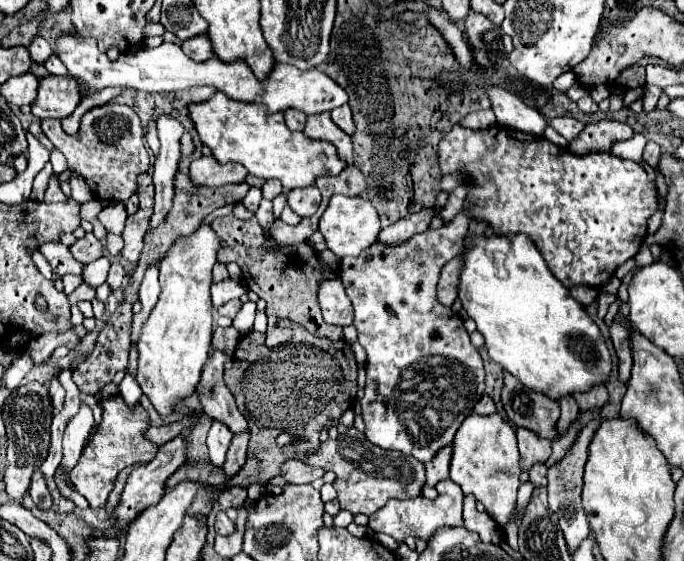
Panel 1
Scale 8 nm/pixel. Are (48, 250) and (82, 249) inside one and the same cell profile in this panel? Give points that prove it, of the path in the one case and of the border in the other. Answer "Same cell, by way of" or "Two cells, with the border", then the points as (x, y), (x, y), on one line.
Two cells, with the border (69, 247), (70, 253), (73, 255), (73, 258), (76, 259), (77, 262), (85, 264)

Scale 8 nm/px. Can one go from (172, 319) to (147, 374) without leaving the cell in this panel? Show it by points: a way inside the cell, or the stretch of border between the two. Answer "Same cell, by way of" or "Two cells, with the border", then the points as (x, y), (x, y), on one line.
Same cell, by way of (163, 325), (156, 351)

